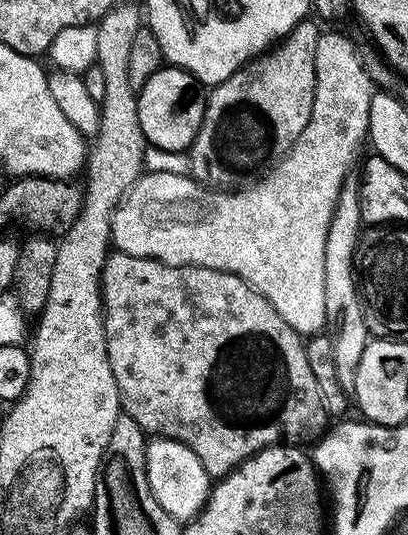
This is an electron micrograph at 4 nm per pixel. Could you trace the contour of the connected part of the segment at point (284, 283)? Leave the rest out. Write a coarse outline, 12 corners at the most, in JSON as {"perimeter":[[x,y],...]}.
{"perimeter":[[322,32],[303,135],[262,181],[142,172],[112,244],[324,314],[324,243],[366,144],[356,43]]}

